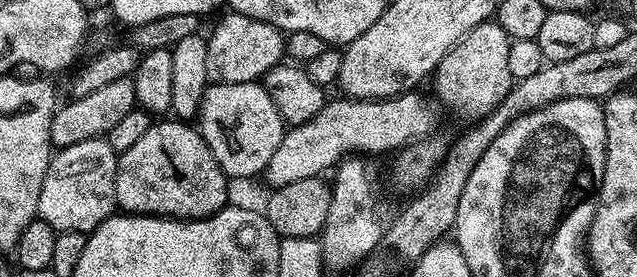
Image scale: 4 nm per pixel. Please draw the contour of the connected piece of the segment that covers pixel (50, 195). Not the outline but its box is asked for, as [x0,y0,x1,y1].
[38,137,118,236]

